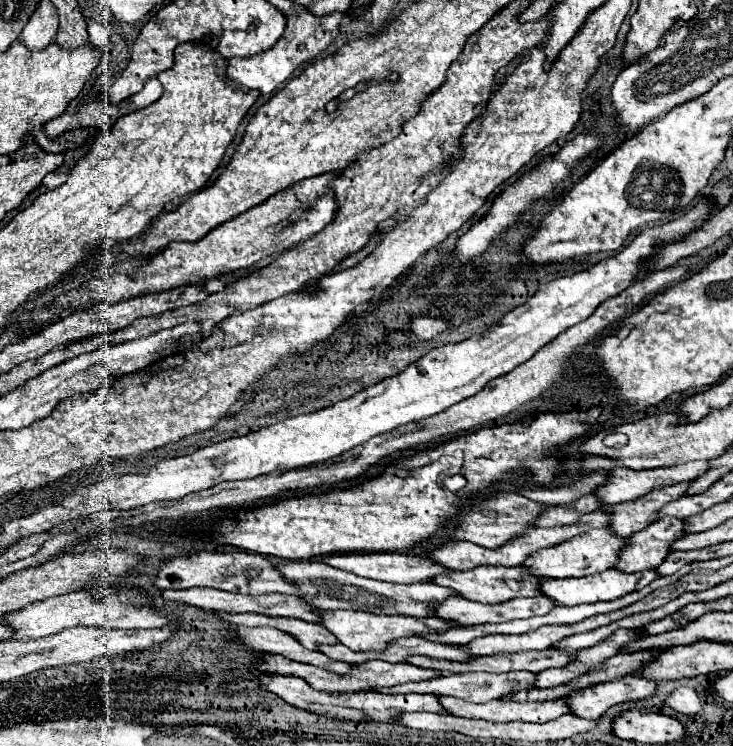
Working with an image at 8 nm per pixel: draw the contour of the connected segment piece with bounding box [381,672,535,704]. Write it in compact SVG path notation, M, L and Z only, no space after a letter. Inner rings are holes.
M473 672L473 674L439 674L439 678L431 678L431 680L423 680L423 682L407 682L407 684L399 684L393 688L383 688L383 694L405 694L405 692L415 692L415 694L447 694L447 696L455 696L467 702L489 702L489 700L497 700L503 698L505 694L511 692L519 692L519 690L529 690L533 688L533 680L535 674L531 672L505 672L505 674L487 674L487 672Z

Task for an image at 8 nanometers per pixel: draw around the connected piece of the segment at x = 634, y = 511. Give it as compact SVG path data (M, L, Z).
M681 482L659 490L651 490L651 494L645 494L627 504L601 504L601 510L611 510L611 534L627 538L633 532L647 528L651 522L657 520L657 510L667 502L681 498L687 488L689 484Z

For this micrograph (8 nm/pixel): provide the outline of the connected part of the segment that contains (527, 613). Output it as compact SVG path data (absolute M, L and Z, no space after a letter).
M451 596L435 606L433 614L443 618L445 622L455 622L455 626L477 626L489 622L509 622L515 618L531 618L531 616L545 616L553 610L553 600L545 596L535 598L515 598L501 604L479 604L459 596Z

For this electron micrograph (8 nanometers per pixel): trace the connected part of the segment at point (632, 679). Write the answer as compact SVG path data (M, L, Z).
M627 676L615 682L603 682L571 692L563 700L567 700L567 706L571 706L569 712L575 714L577 718L597 720L611 706L627 700L649 698L653 692L655 692L655 682L637 676Z

